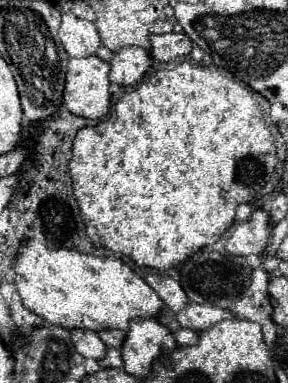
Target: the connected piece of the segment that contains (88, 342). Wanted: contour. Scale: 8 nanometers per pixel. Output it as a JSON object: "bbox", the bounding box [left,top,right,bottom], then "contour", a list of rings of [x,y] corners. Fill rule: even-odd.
{"bbox":[71,327,105,359],"contour":[[[87,327],[73,329],[71,331],[71,343],[81,357],[91,357],[91,359],[101,359],[103,357],[105,345],[93,329],[87,329]]]}

